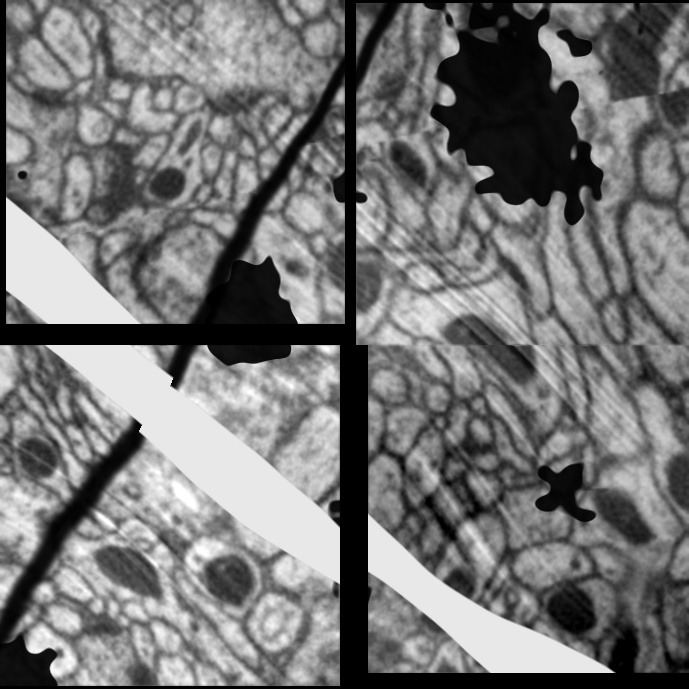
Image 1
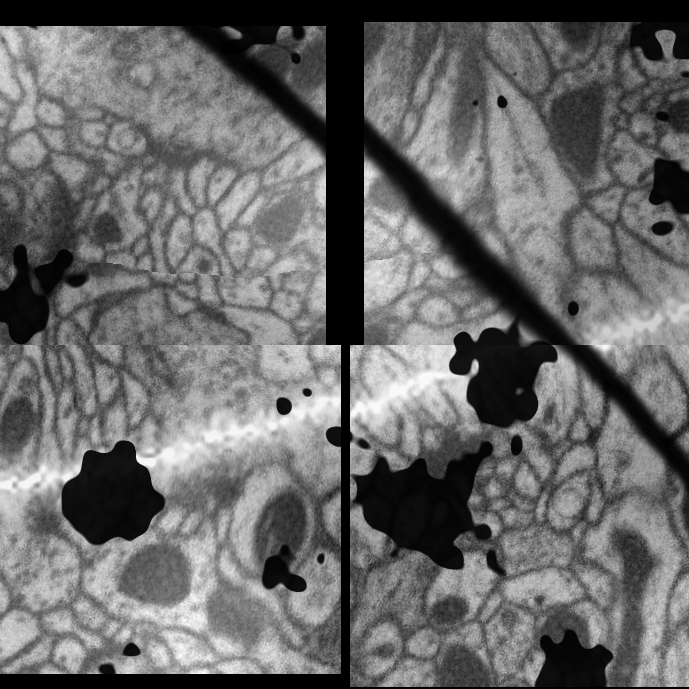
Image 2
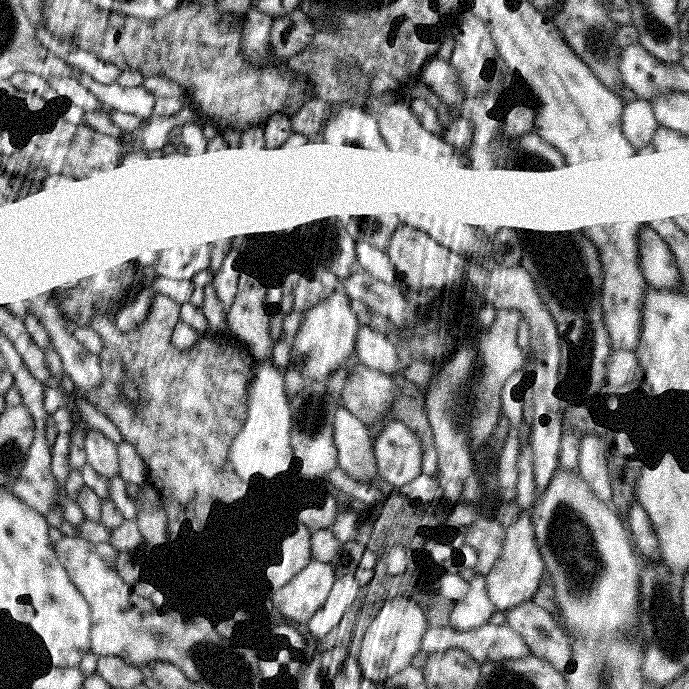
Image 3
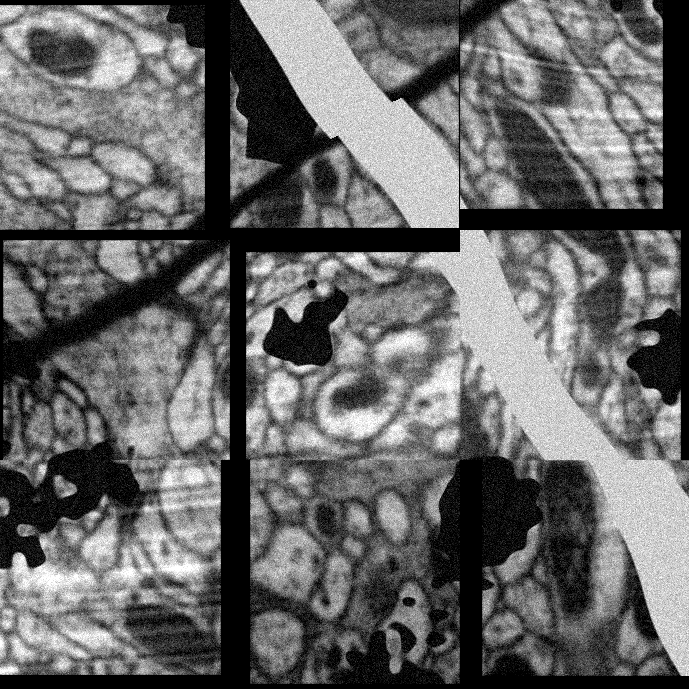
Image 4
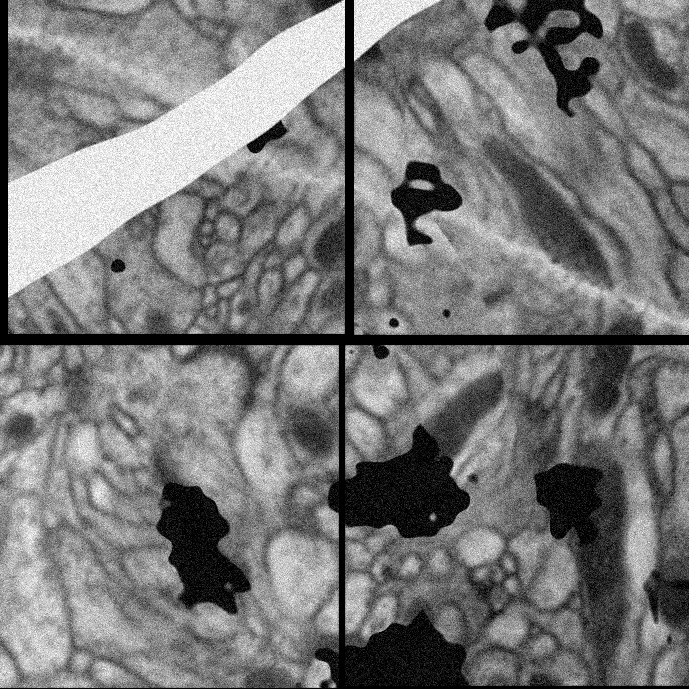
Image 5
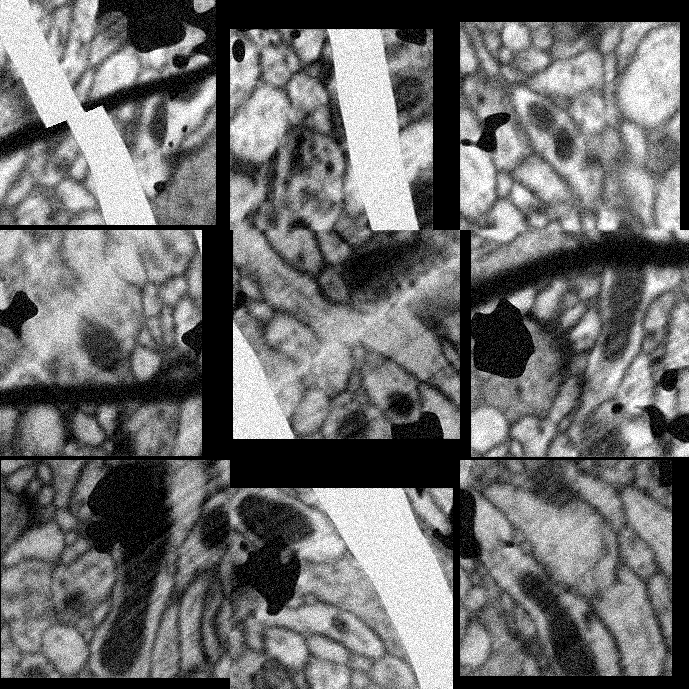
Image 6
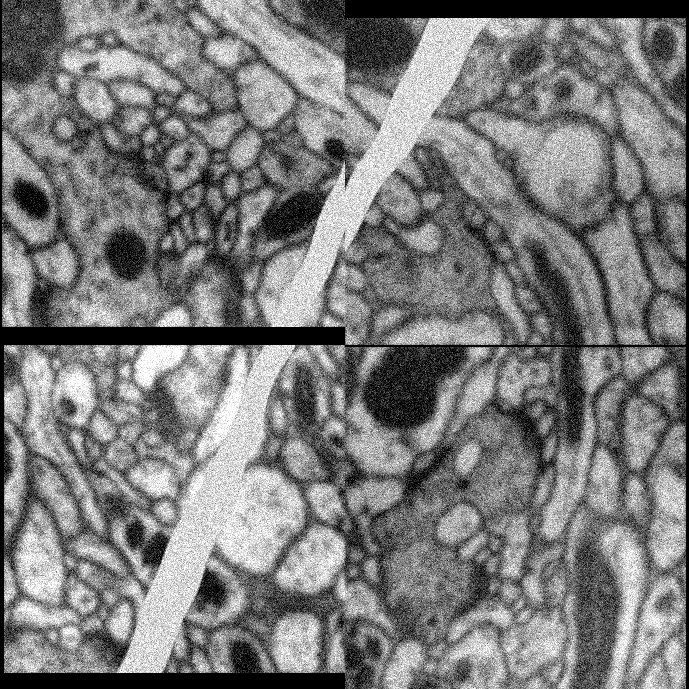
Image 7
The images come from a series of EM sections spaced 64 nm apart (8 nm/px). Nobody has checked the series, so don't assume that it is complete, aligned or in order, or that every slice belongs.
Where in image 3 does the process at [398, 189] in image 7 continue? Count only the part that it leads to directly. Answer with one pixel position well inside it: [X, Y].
[418, 262]

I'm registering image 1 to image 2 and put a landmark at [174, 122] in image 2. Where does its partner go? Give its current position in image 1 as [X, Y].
[227, 75]

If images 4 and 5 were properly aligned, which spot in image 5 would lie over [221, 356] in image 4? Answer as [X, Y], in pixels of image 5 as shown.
[287, 398]

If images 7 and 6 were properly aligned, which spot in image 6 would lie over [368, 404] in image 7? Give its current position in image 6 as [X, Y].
[144, 130]

